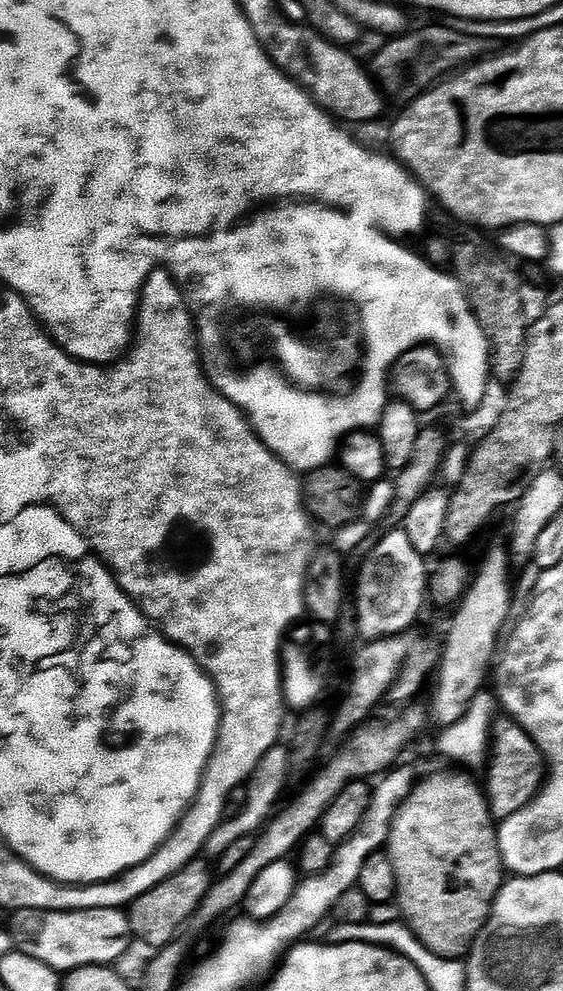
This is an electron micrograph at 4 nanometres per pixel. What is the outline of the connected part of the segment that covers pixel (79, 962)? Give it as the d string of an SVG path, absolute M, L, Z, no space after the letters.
M23 909L28 914L28 940L23 945L28 948L26 955L38 962L55 968L60 974L67 974L78 967L94 967L96 965L115 965L115 960L124 952L127 946L127 936L130 936L129 919L121 909L90 909L70 910L69 912L44 912L42 909Z

